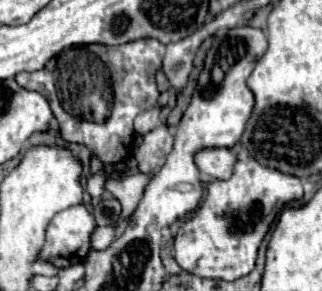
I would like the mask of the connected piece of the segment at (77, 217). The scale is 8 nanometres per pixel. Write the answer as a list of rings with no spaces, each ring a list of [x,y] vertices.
[[[84,204],[58,212],[46,230],[46,244],[40,256],[58,268],[76,264],[76,252],[78,262],[82,262],[90,252],[90,234],[94,228],[94,214]]]

